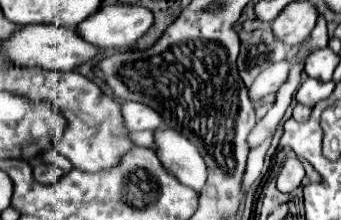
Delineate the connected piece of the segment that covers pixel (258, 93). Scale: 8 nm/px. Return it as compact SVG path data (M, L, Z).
M288 59L284 61L278 61L278 63L272 63L270 67L266 67L254 81L252 89L250 89L250 99L254 101L254 105L258 107L260 103L260 97L268 95L268 93L276 93L280 89L280 85L288 79L288 73L290 73L290 67L292 63Z

